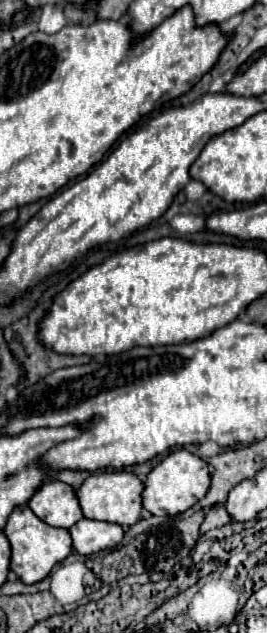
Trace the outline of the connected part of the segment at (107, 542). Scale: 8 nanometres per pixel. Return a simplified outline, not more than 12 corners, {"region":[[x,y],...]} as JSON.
{"region":[[83,518],[69,534],[75,552],[89,556],[115,548],[119,524]]}

